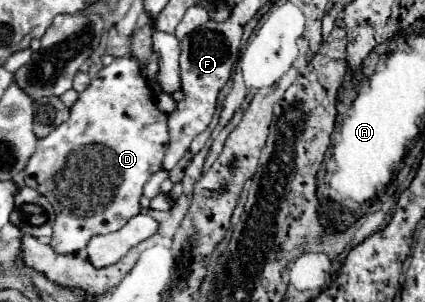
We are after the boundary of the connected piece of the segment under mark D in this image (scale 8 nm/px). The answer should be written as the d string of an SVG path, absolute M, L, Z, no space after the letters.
M116 58L92 78L92 84L70 108L70 118L46 138L38 140L38 148L24 170L24 182L28 188L38 190L50 200L50 204L54 204L56 220L52 226L50 246L58 254L76 254L86 248L92 236L114 232L132 216L140 214L138 200L142 196L142 188L150 176L160 170L168 148L166 122L166 114L158 110L156 98L150 92L140 66L134 60Z

